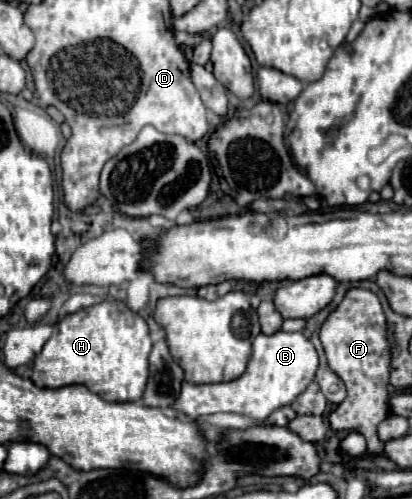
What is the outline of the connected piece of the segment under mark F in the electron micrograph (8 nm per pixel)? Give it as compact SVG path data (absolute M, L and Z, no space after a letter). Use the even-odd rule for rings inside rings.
M353 288L343 302L325 320L319 332L329 368L339 374L347 386L347 400L329 414L333 430L355 430L365 436L367 452L383 454L383 442L377 436L377 426L389 416L389 364L391 344L387 338L387 318L379 298L371 290Z

